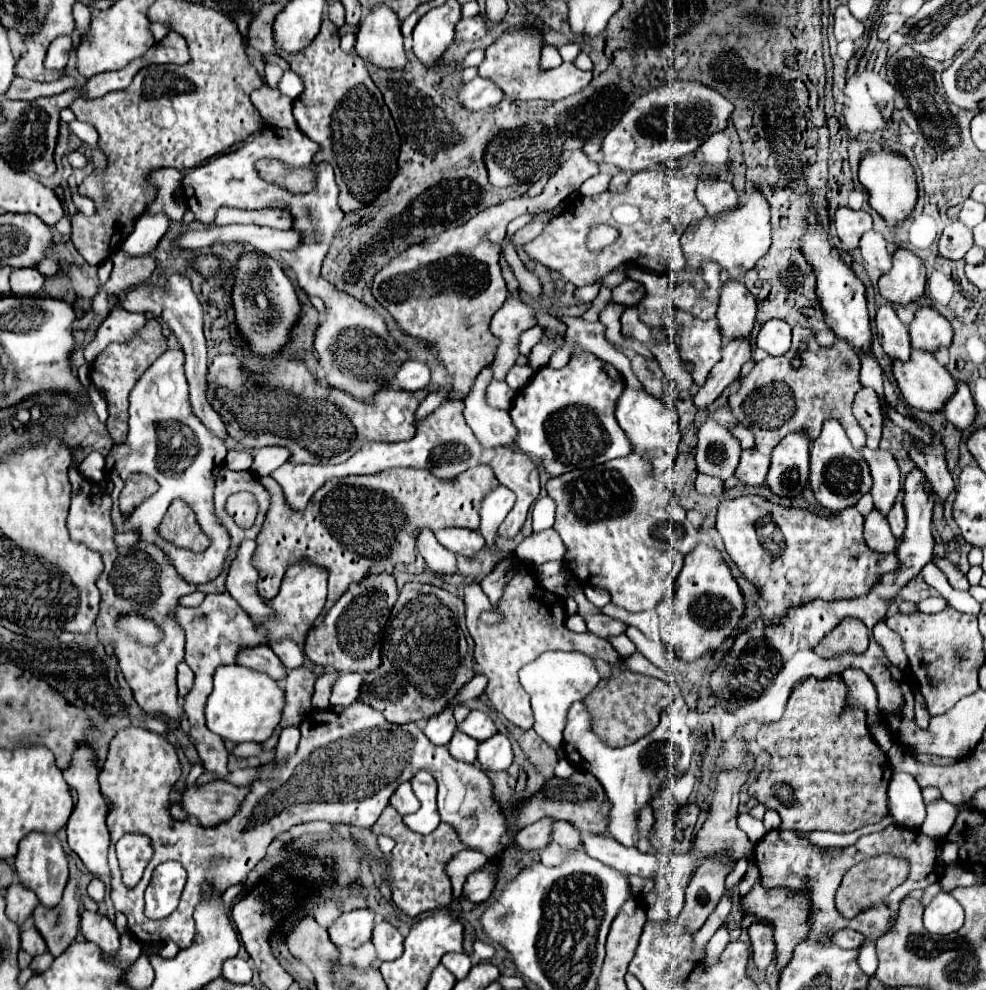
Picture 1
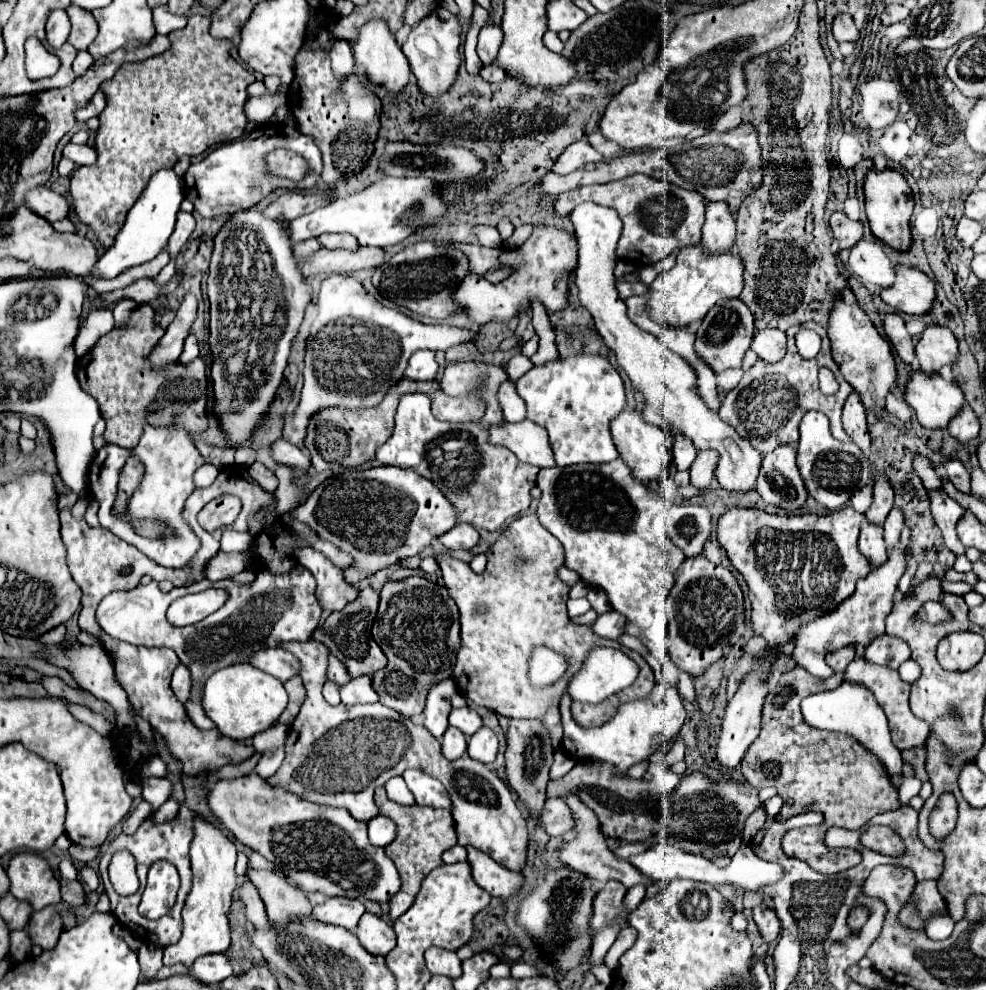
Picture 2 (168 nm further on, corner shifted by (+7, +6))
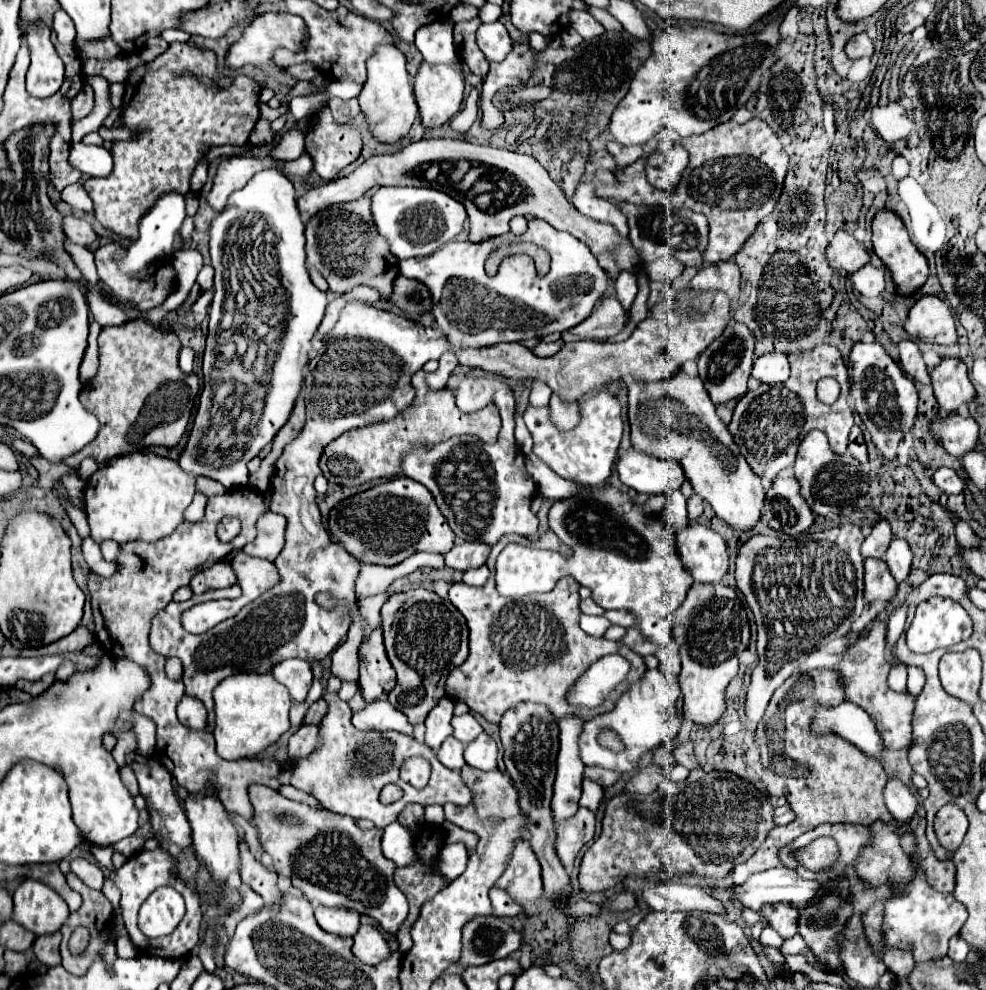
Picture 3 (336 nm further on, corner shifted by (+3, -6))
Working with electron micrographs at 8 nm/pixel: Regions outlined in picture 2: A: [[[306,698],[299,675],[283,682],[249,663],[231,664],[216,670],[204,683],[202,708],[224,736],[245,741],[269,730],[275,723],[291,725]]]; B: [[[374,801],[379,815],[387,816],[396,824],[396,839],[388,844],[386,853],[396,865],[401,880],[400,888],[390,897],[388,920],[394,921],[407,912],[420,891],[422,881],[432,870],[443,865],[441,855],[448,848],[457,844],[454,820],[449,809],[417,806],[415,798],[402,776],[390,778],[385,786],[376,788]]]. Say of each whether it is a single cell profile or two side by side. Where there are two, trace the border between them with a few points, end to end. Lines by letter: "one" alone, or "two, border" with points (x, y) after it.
A: two, border (283, 683), (288, 701), (277, 717), (277, 721)
B: two, border (383, 786), (386, 795), (395, 802), (401, 805), (414, 803)

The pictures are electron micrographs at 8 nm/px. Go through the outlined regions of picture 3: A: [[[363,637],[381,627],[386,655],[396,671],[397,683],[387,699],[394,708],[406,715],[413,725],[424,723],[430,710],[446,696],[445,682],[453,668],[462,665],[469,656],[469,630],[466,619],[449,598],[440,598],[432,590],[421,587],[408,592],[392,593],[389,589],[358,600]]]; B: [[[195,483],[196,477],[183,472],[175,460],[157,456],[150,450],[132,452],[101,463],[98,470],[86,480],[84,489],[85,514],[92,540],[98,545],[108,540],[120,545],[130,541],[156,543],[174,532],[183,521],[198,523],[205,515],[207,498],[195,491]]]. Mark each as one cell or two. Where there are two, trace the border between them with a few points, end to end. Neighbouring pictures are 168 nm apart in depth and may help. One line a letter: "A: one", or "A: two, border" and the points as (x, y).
A: two, border (392, 593), (381, 605), (381, 626)
B: two, border (196, 492), (182, 514), (183, 520)

